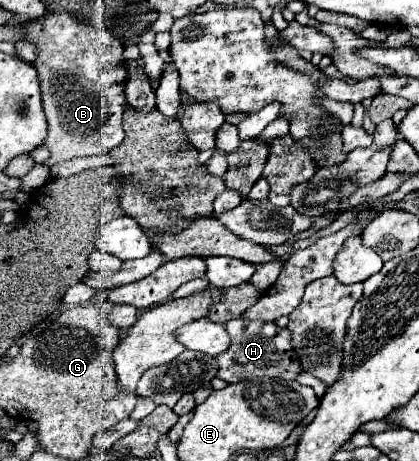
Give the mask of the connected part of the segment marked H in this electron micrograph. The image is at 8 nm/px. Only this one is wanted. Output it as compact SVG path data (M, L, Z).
M232 319L224 323L224 329L230 335L230 347L222 355L216 357L218 371L216 377L226 383L238 383L252 377L280 377L286 381L292 381L302 369L300 361L292 355L290 345L290 331L280 329L274 323L260 323L260 321L242 321Z

